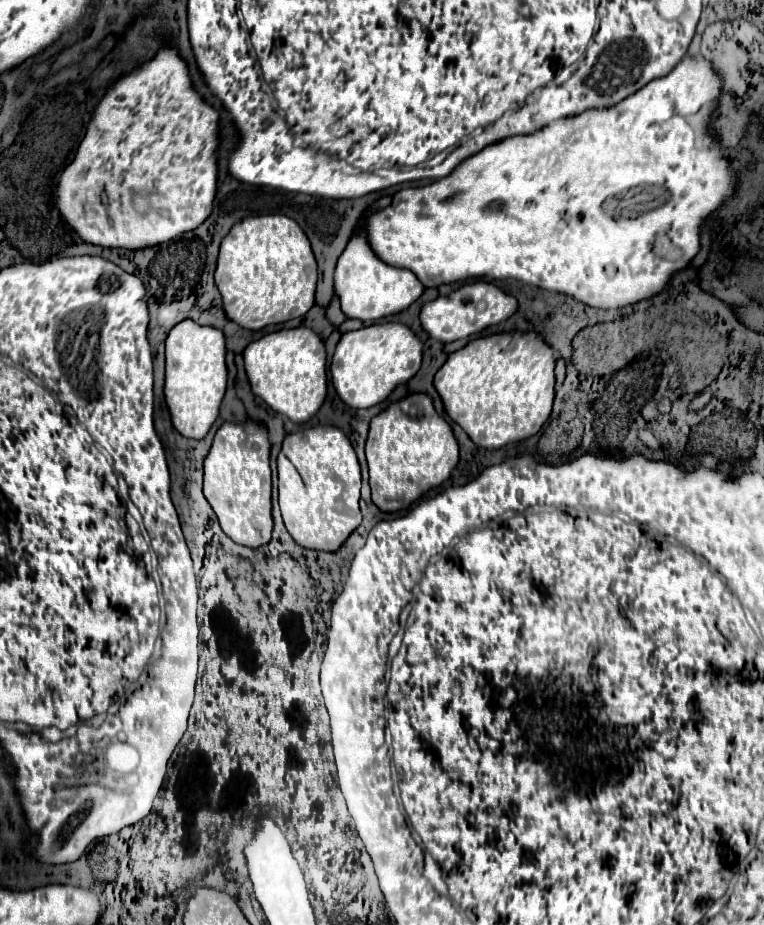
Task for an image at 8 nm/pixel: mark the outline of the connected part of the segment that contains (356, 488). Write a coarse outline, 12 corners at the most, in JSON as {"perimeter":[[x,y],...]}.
{"perimeter":[[346,434],[286,436],[286,530],[336,552],[360,526],[360,464]]}

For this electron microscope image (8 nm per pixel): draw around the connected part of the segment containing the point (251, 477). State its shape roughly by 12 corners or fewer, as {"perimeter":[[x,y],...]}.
{"perimeter":[[224,422],[204,496],[248,548],[272,532],[270,434]]}

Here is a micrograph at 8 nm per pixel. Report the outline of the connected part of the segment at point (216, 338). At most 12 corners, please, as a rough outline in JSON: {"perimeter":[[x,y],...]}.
{"perimeter":[[182,320],[166,338],[174,428],[204,438],[228,384],[224,334]]}

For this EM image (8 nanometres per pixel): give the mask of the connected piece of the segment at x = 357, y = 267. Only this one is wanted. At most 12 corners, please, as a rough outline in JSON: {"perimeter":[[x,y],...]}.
{"perimeter":[[356,228],[334,292],[348,318],[378,320],[424,294],[412,270],[382,262]]}

